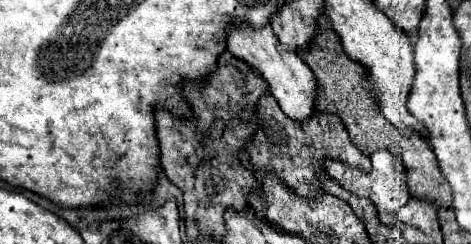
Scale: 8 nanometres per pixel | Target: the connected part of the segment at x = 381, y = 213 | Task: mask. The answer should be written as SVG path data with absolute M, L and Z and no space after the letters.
M376 151L372 153L372 169L370 171L364 171L364 169L356 169L352 165L344 165L342 161L326 161L326 171L348 191L356 193L358 197L366 197L370 199L376 209L378 209L378 217L384 225L390 225L390 227L396 227L400 223L400 219L396 217L396 213L400 211L402 205L408 203L408 189L406 189L406 173L404 173L404 167L402 163L390 153L390 151Z

